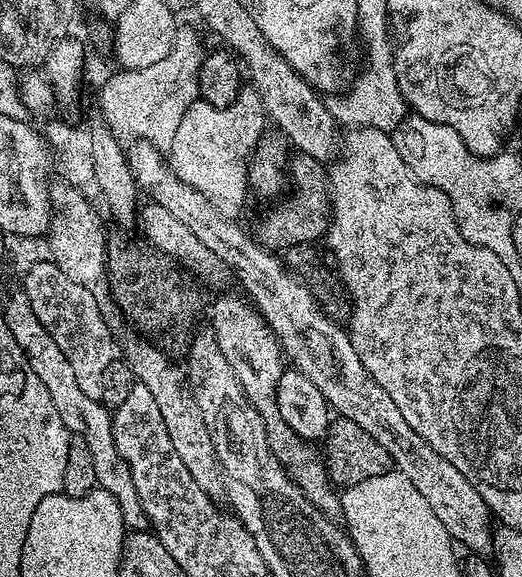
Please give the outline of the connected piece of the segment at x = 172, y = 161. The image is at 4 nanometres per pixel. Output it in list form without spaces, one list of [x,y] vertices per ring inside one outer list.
[[[253,87],[242,88],[241,94],[231,103],[231,107],[211,107],[211,103],[198,99],[183,115],[179,127],[175,131],[175,139],[171,139],[171,147],[167,151],[167,160],[175,175],[204,195],[223,216],[236,218],[237,212],[245,205],[245,185],[250,184],[249,167],[254,149],[262,140],[261,132],[267,125],[267,116],[263,99]]]

